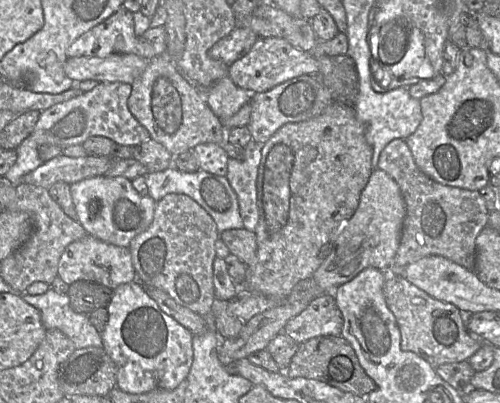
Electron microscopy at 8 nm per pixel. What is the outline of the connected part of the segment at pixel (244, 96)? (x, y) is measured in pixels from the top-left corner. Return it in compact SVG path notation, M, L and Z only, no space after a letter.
M228 76L205 91L205 102L220 120L233 116L244 104L250 102L250 98L251 93L235 85Z

